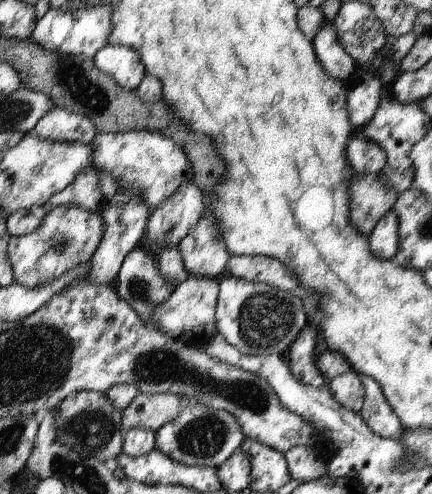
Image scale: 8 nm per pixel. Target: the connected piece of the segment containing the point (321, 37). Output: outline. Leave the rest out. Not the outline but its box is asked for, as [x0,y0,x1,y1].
[312,19,355,80]

